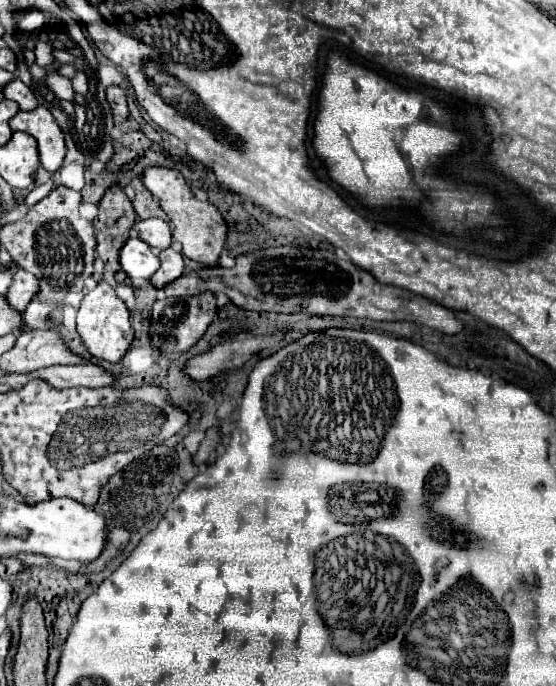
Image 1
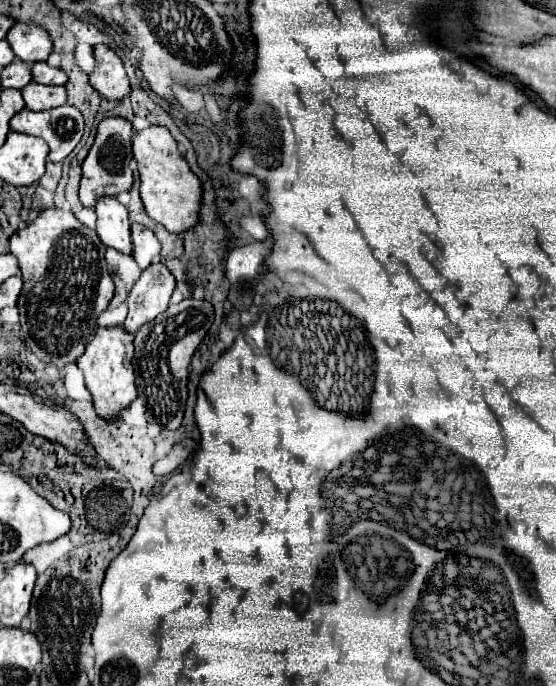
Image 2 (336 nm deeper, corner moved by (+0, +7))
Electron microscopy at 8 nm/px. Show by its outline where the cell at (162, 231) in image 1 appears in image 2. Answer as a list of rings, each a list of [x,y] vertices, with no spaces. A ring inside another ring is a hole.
[[[141,223],[131,225],[131,235],[133,235],[133,259],[139,263],[141,269],[145,269],[157,259],[161,243],[155,237],[155,233]]]

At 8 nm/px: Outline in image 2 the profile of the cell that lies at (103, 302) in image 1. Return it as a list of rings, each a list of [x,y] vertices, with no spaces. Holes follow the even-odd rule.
[[[97,327],[89,343],[85,343],[83,355],[77,359],[79,369],[85,375],[85,385],[93,395],[95,411],[105,419],[117,419],[121,409],[125,409],[135,397],[135,371],[131,367],[133,357],[133,335],[123,331],[123,327]]]

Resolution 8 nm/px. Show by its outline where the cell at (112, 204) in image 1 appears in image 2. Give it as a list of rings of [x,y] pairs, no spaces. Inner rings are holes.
[[[107,117],[97,127],[95,143],[83,161],[83,179],[79,189],[79,199],[83,207],[95,207],[101,197],[117,197],[123,191],[129,191],[133,185],[133,171],[129,169],[131,161],[131,137],[133,125],[123,117]]]

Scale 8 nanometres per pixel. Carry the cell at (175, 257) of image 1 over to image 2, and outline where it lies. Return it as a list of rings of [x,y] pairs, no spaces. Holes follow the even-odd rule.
[[[151,263],[135,283],[127,297],[129,313],[123,323],[125,331],[135,333],[143,323],[155,319],[169,305],[169,297],[175,289],[175,277],[163,263]]]

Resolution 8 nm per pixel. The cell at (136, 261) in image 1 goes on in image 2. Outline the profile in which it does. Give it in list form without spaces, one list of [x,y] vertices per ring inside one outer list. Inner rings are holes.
[[[115,197],[99,199],[97,207],[97,235],[105,247],[113,247],[123,255],[131,255],[131,223],[129,211]]]

